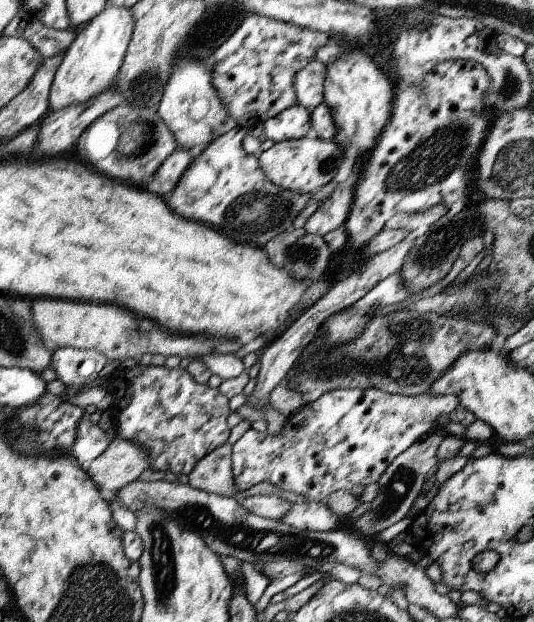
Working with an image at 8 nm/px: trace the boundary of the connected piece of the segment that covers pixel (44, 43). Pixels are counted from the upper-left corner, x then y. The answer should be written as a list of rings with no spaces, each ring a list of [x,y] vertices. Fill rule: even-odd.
[[[30,18],[21,37],[26,39],[44,59],[65,53],[72,45],[72,41],[76,39],[76,31],[74,28],[52,29],[43,25],[39,20]]]

